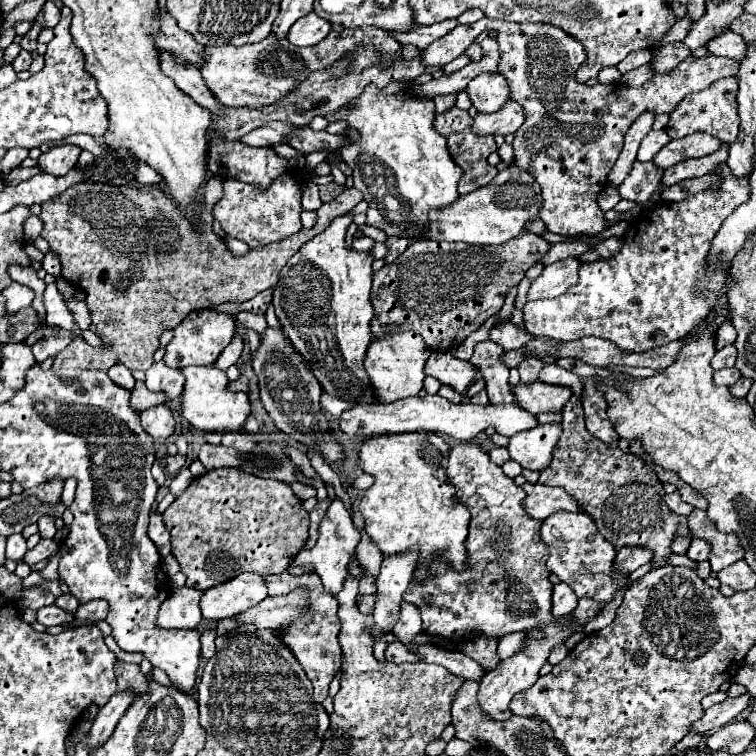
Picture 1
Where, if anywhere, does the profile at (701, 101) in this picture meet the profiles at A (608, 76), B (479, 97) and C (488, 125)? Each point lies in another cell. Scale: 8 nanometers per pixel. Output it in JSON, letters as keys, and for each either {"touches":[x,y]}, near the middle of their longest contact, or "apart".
{"A":{"touches":[609,84]},"B":{"touches":[508,83]},"C":{"touches":[523,112]}}

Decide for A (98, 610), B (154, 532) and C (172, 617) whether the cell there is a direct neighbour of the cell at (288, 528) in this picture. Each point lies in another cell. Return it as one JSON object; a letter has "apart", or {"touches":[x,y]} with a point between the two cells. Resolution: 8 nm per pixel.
{"A":"apart","B":{"touches":[168,531]},"C":{"touches":[194,588]}}

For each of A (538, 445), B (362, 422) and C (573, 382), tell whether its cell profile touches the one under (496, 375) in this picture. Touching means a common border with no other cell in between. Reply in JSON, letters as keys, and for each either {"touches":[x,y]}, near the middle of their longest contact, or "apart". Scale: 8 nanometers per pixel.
{"A":"apart","B":{"touches":[501,404]},"C":"apart"}

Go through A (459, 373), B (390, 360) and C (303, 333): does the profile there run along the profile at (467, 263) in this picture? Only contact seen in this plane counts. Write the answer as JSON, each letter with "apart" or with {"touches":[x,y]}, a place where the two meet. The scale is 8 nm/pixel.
{"A":{"touches":[440,350]},"B":{"touches":[404,332]},"C":{"touches":[371,305]}}

